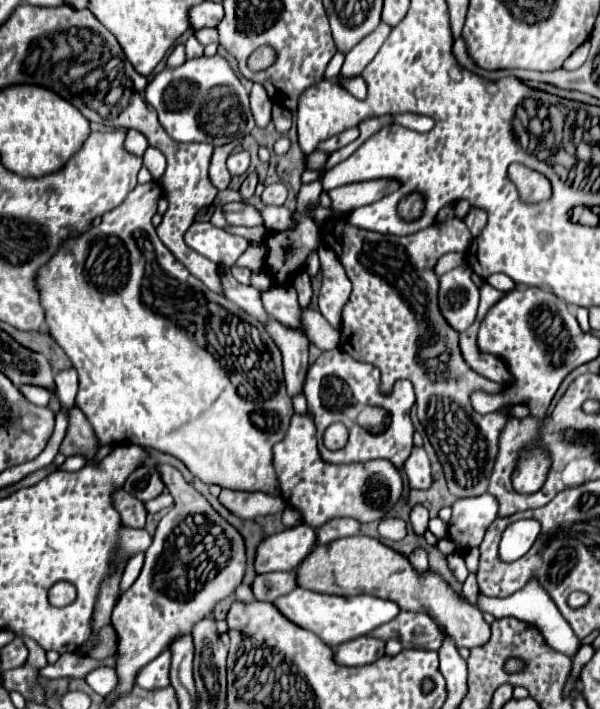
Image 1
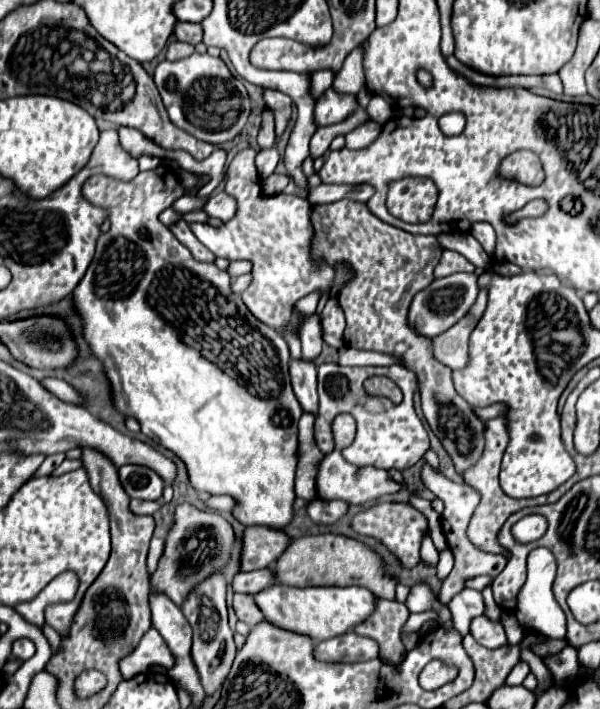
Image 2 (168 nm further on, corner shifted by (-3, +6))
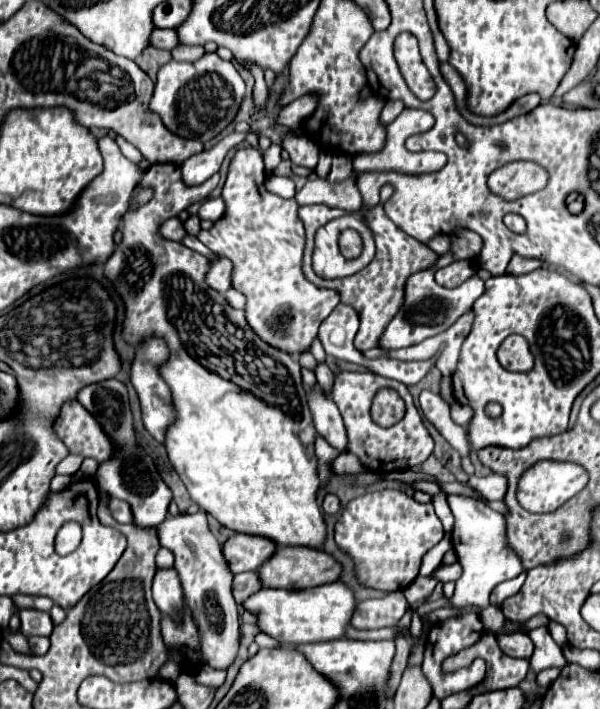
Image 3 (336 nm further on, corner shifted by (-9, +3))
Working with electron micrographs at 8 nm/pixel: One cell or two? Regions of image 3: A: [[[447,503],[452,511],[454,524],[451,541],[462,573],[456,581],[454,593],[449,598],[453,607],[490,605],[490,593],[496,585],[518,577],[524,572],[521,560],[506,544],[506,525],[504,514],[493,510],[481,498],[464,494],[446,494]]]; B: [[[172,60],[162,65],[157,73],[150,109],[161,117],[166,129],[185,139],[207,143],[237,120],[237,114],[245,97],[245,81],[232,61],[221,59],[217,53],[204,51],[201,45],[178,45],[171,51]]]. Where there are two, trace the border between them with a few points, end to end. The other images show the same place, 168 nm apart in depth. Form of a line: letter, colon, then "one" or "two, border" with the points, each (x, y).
A: one
B: two, border (205, 53), (193, 61), (172, 60)

